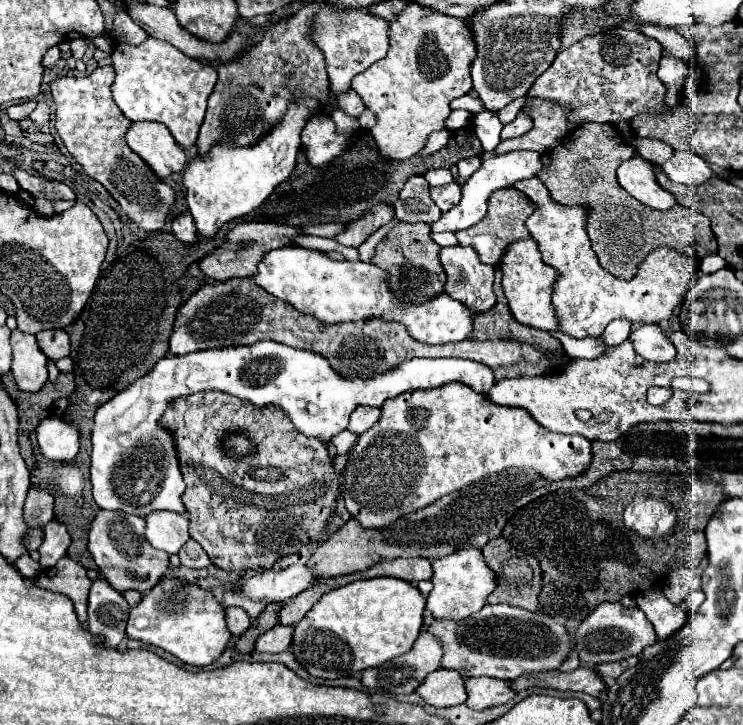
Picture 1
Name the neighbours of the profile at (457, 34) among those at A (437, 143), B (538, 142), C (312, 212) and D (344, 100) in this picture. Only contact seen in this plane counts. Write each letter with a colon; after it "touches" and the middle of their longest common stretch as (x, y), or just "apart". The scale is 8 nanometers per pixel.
A: touches (430, 136)
B: apart
C: touches (386, 156)
D: touches (360, 97)

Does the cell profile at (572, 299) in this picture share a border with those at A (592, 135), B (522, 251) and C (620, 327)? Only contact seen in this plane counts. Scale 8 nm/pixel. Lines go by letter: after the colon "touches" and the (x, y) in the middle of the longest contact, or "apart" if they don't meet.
A: touches (590, 240)
B: touches (555, 281)
C: touches (617, 319)

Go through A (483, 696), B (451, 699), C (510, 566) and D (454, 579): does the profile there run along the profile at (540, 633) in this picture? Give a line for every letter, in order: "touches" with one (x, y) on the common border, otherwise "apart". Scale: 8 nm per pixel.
A: touches (488, 676)
B: touches (454, 671)
C: touches (513, 606)
D: touches (461, 618)

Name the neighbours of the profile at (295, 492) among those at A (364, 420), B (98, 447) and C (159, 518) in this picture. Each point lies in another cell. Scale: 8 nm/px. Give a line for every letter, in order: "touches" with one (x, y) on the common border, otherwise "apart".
A: apart
B: touches (237, 398)
C: touches (188, 524)

